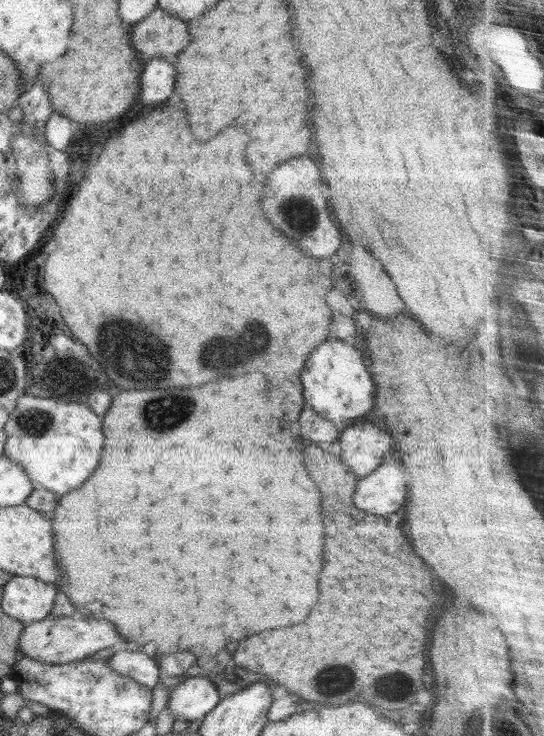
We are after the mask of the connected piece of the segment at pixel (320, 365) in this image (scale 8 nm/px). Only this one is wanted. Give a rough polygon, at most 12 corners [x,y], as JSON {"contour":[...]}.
{"contour":[[326,340],[302,372],[304,407],[364,416],[376,387],[363,348]]}

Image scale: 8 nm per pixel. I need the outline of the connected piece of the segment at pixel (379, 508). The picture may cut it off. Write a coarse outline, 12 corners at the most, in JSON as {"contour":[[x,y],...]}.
{"contour":[[392,454],[359,480],[352,500],[386,516],[408,498],[403,466]]}

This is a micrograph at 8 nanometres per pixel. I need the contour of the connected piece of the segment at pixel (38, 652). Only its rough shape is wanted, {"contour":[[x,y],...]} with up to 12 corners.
{"contour":[[52,617],[24,627],[18,650],[72,663],[124,647],[108,620]]}

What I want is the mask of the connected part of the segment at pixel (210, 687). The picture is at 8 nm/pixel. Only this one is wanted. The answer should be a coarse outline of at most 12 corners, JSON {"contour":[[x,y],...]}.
{"contour":[[208,676],[170,690],[174,719],[202,720],[220,702]]}

